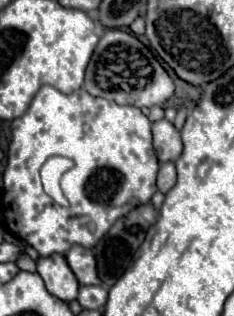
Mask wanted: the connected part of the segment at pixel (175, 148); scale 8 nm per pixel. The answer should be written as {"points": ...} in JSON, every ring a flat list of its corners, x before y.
{"points":[[158,120,152,124,152,136,154,136,154,150,158,154,160,162,174,162,182,152,182,140,180,132,174,128,168,120]]}

